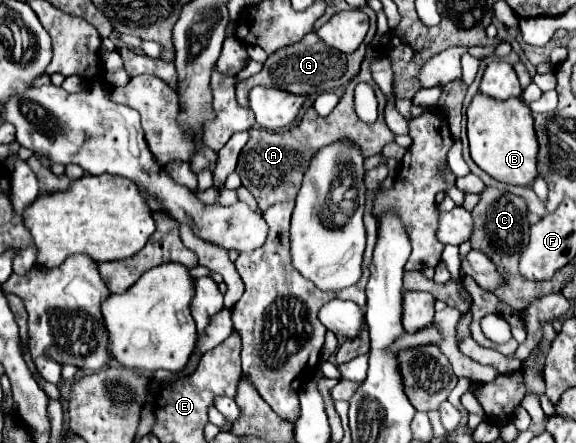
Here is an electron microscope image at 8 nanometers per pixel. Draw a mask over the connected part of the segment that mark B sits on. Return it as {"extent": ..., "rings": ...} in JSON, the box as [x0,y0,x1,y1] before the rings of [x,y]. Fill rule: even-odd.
{"extent":[467,92,537,186],"rings":[[[481,92],[473,96],[467,106],[467,132],[473,162],[495,180],[529,186],[537,178],[537,138],[533,130],[533,116],[521,98],[491,100]]]}

